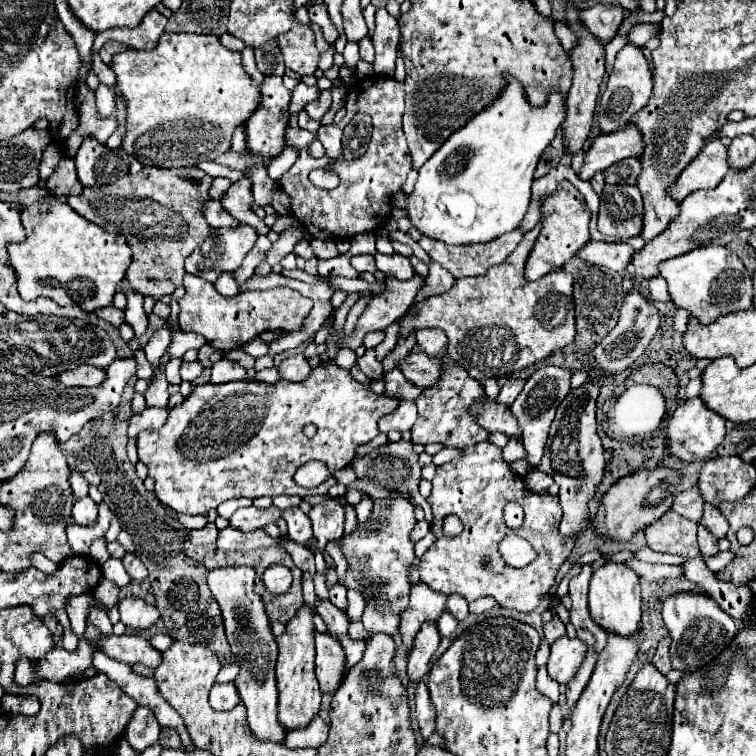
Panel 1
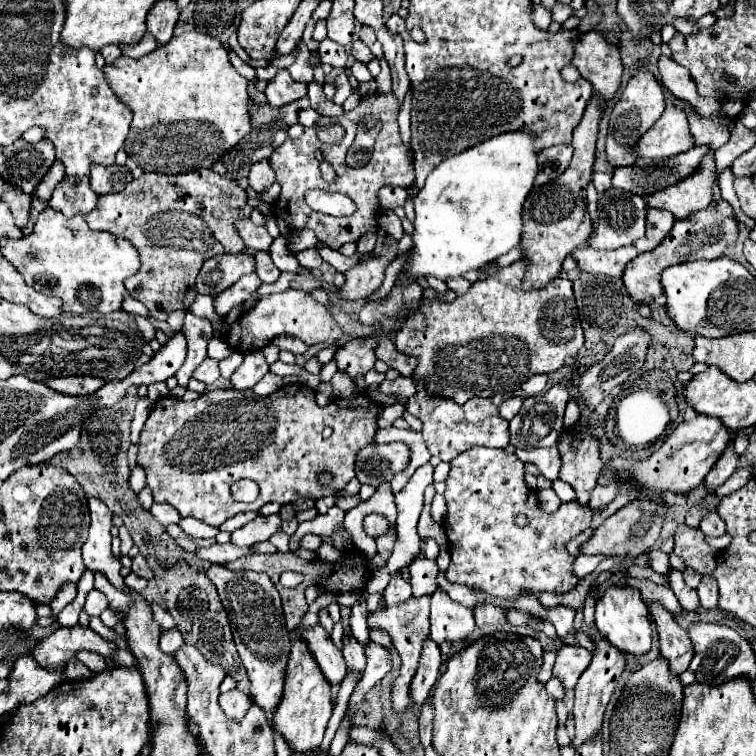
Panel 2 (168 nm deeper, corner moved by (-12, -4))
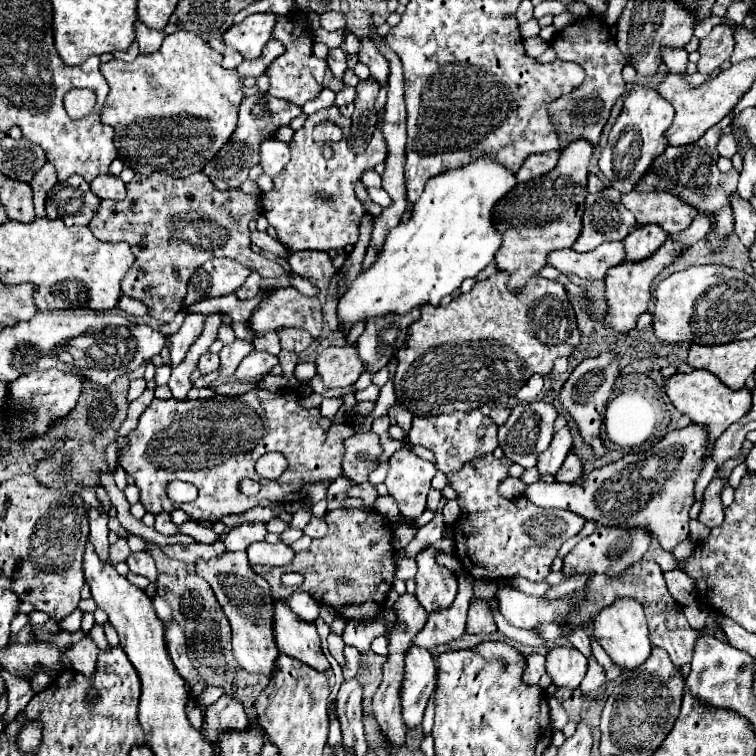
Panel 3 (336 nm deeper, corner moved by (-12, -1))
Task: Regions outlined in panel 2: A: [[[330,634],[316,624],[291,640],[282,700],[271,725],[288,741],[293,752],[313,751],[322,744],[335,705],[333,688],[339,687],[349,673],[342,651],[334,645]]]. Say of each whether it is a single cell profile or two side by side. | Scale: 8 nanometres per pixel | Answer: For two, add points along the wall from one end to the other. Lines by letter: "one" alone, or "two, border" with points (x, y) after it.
A: two, border (300, 637), (307, 644), (323, 677), (332, 688)

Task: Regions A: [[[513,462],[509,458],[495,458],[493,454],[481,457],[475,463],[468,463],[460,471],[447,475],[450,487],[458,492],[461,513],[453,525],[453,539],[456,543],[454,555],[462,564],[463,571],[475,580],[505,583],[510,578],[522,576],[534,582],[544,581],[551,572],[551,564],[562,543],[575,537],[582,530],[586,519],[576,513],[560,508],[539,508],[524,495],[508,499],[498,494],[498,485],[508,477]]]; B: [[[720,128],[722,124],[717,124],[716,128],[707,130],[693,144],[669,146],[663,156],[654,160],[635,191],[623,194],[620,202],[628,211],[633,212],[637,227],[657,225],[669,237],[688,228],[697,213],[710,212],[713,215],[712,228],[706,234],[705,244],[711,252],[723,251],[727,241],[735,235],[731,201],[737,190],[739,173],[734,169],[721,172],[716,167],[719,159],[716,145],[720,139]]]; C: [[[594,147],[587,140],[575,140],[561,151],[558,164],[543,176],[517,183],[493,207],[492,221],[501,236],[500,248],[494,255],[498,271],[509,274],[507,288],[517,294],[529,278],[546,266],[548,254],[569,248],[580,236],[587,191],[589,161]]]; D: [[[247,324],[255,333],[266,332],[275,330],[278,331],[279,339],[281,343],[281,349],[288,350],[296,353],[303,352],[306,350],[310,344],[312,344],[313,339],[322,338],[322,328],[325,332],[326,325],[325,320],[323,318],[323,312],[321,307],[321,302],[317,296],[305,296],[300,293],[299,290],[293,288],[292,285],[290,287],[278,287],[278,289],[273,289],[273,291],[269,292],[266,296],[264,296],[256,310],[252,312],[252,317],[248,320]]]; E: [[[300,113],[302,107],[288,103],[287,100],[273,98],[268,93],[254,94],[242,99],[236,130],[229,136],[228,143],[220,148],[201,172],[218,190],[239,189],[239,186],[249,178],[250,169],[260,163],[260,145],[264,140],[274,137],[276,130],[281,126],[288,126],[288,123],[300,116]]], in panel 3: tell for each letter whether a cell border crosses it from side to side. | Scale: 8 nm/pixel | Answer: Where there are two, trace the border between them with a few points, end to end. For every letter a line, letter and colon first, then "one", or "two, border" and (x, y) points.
A: one
B: two, border (635, 191), (658, 190), (675, 194), (697, 212)
C: one
D: two, border (278, 331), (289, 326), (303, 328), (313, 338)
E: one

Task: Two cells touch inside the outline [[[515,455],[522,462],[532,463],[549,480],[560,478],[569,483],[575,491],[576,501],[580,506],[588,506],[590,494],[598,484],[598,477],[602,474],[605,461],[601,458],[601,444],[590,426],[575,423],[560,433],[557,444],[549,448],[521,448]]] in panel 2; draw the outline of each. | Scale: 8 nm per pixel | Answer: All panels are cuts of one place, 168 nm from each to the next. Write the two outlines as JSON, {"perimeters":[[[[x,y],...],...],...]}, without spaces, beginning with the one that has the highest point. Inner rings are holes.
{"perimeters":[[[[575,423],[560,433],[557,439],[557,451],[561,461],[559,478],[569,483],[575,491],[576,501],[580,506],[588,506],[590,494],[598,484],[605,461],[601,458],[601,444],[590,426]]],[[[557,446],[549,448],[521,448],[515,451],[515,455],[522,462],[532,463],[549,480],[559,478],[561,461]]]]}

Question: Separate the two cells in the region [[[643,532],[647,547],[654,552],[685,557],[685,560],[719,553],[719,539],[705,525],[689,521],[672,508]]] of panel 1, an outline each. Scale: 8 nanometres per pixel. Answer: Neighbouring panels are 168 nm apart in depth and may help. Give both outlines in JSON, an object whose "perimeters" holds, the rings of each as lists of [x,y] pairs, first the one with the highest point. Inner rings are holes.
{"perimeters":[[[[671,508],[643,532],[647,547],[652,551],[685,557],[687,560],[701,556],[697,545],[697,527],[696,522],[689,521]]],[[[698,524],[697,545],[704,558],[712,557],[719,553],[718,540],[705,525]]]]}

